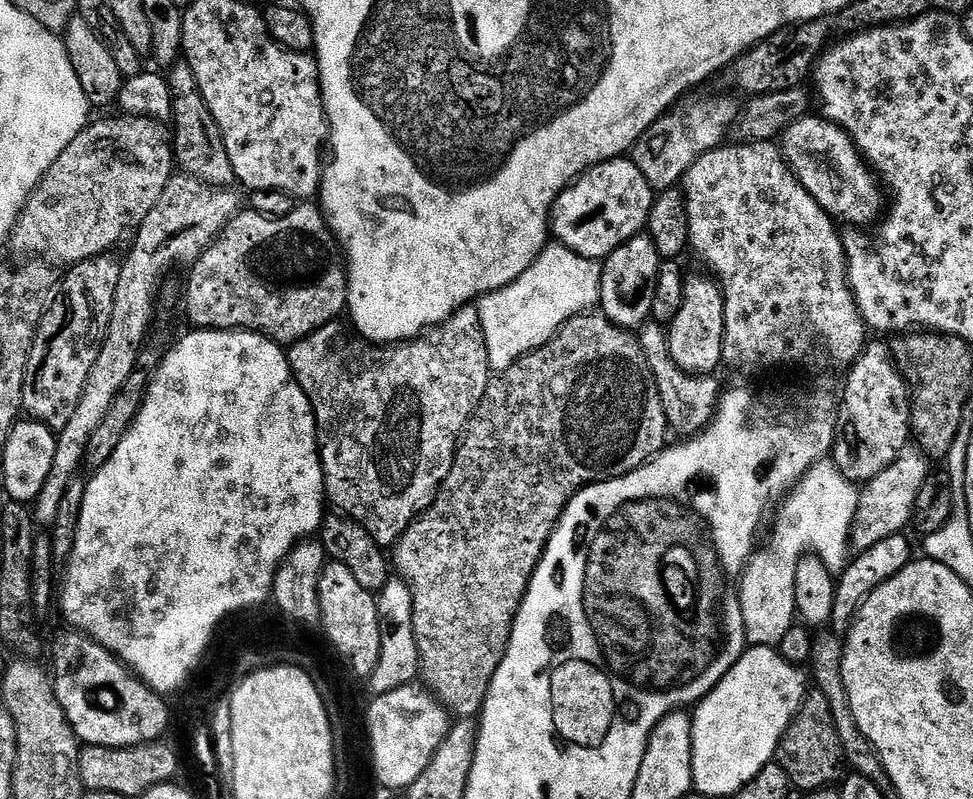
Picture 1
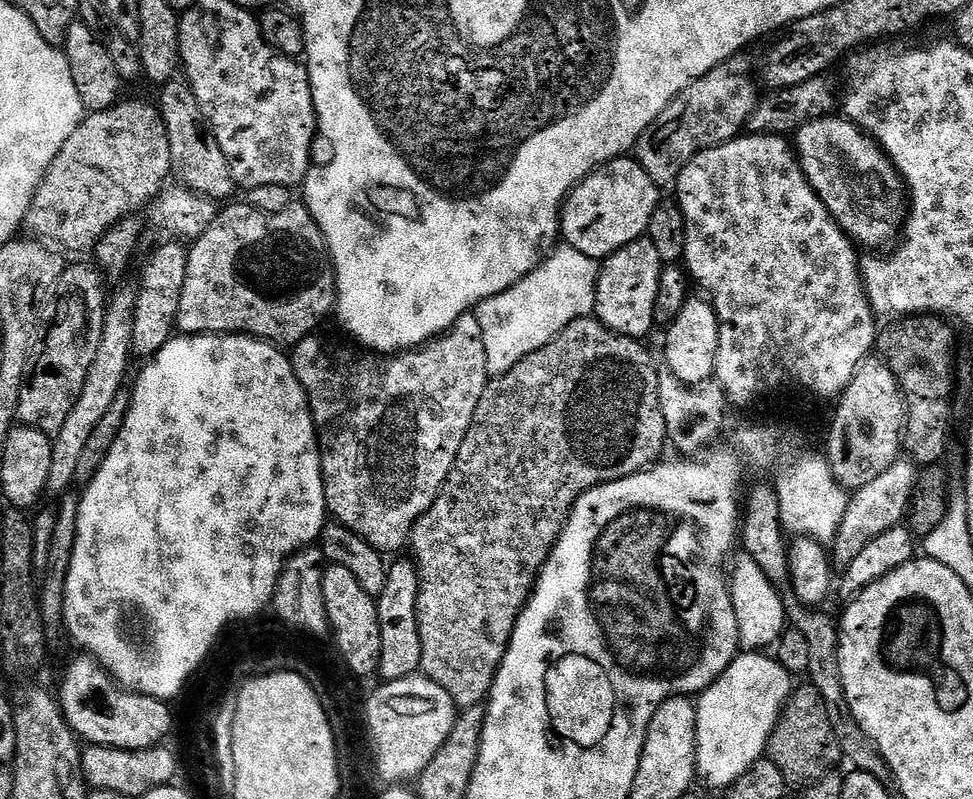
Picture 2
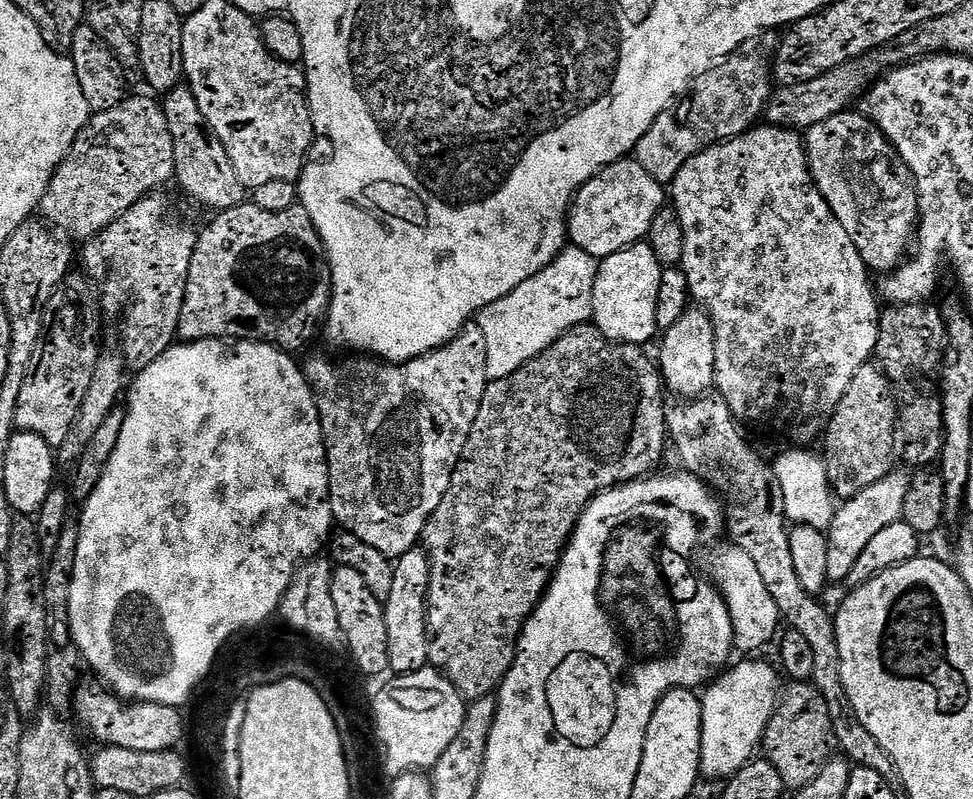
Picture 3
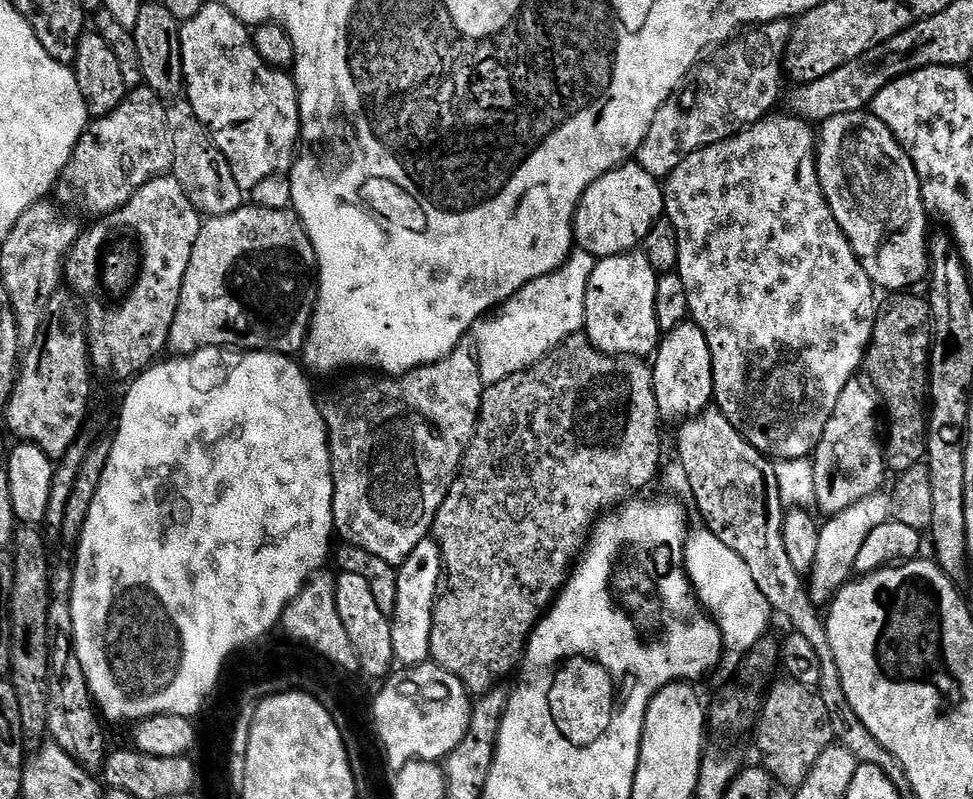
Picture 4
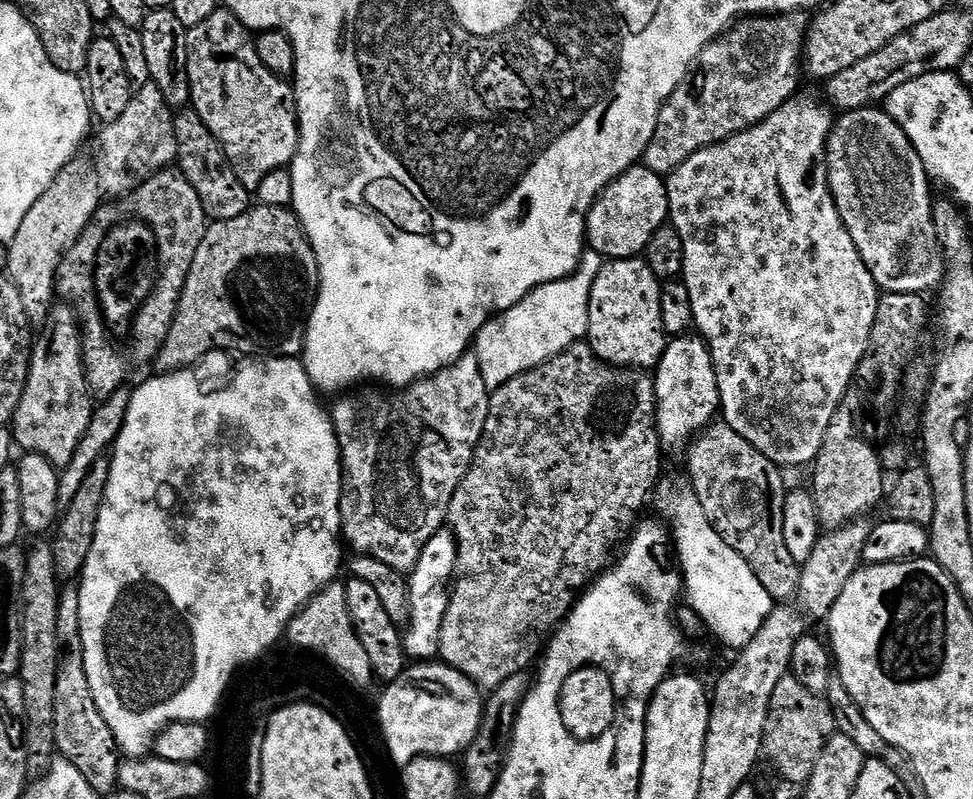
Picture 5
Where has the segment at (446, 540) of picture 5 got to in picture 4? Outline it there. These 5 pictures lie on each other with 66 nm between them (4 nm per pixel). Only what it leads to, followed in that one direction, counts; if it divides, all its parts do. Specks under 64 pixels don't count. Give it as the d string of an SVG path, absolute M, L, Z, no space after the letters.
M431 538L418 542L418 546L414 546L411 554L406 557L403 564L399 565L396 573L398 582L396 605L390 613L394 654L404 668L416 668L421 662L429 659L428 643L432 629L432 612L436 609L438 589L441 587L440 580L442 584L440 547Z

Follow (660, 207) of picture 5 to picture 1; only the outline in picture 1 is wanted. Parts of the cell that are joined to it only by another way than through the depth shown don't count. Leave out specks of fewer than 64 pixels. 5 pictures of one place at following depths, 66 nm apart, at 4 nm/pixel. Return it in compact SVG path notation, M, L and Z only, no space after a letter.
M606 160L557 195L550 212L550 232L568 247L571 255L603 262L613 250L645 231L653 203L654 189L634 161Z

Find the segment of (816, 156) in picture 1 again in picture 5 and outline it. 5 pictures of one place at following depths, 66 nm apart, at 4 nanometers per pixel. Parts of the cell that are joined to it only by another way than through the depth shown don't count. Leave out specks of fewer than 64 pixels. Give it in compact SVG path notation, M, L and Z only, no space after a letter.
M883 107L853 108L845 111L841 116L844 117L833 123L832 132L828 136L828 185L832 188L832 197L836 203L838 214L850 234L850 238L854 238L854 246L858 246L858 254L862 258L862 262L866 262L877 288L885 293L914 292L924 294L927 293L927 288L935 289L944 279L944 257L940 254L940 244L936 241L936 231L932 221L934 195L932 196L931 190L928 189L930 181L922 166L922 158L918 158L918 150L914 150L910 138L906 138L906 134L902 130L902 126L898 122L894 122L894 118L889 116Z

